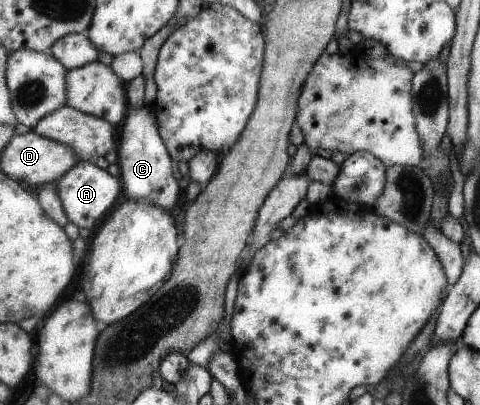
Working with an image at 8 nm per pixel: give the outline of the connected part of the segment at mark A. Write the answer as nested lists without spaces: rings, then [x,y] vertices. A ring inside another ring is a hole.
[[[78,161],[67,173],[60,176],[55,183],[57,196],[63,203],[68,221],[79,228],[87,228],[90,231],[105,216],[107,208],[111,208],[111,204],[115,202],[115,198],[119,194],[119,188],[121,188],[119,180],[109,176],[105,169],[97,167],[93,161]]]

